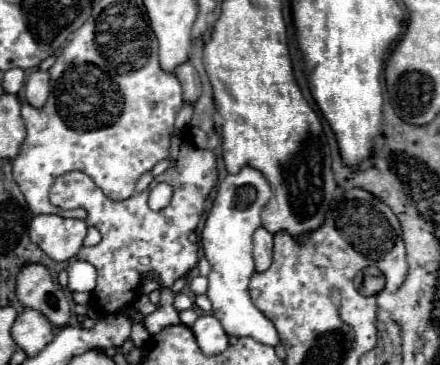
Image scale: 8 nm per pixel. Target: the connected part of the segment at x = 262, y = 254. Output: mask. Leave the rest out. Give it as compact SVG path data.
M259 227L253 235L253 259L255 259L255 269L267 271L271 265L271 255L273 255L273 235Z

